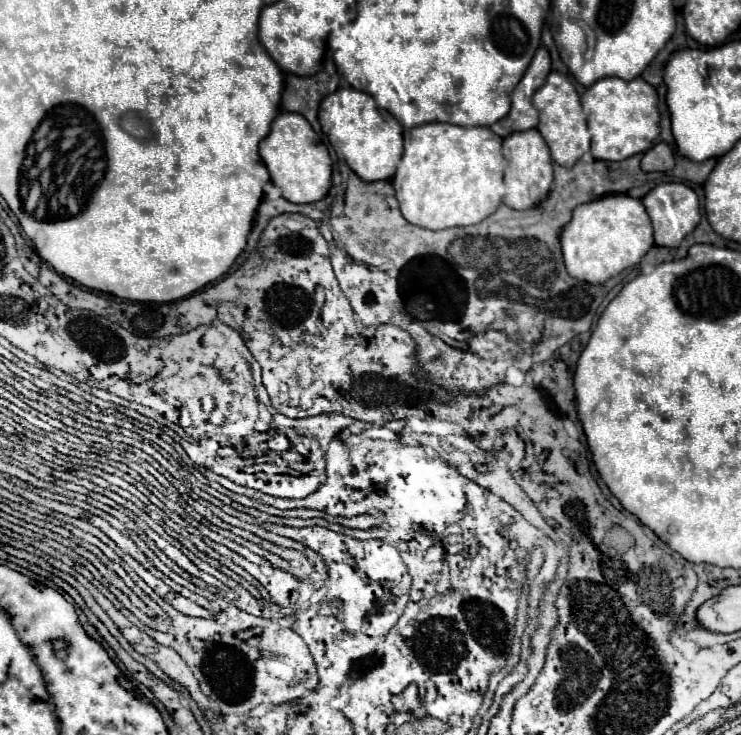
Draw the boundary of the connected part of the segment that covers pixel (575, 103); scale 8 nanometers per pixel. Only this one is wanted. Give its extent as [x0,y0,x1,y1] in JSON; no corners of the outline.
[533,72,591,166]

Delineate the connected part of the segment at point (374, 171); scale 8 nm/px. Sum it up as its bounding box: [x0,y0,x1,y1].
[319,88,403,182]

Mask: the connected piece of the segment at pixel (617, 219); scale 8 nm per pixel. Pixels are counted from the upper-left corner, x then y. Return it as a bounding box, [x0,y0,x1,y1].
[561,194,653,284]

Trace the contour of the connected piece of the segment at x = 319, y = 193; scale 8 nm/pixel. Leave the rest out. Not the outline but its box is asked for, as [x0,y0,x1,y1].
[259,114,331,204]

